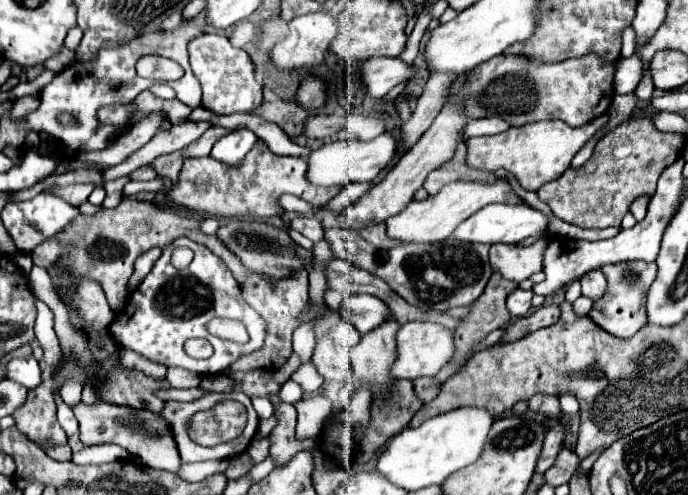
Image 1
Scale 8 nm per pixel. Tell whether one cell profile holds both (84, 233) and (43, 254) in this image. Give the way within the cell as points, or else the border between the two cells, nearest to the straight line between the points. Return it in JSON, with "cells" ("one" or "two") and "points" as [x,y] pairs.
{"cells":"one","points":[[63,245]]}

